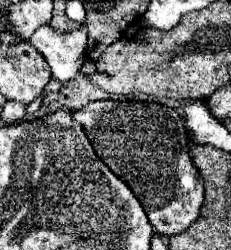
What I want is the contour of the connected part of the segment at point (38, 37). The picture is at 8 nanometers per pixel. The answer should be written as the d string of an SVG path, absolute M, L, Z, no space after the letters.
M46 24L32 34L30 42L50 64L52 76L62 82L74 78L84 64L84 24L74 32L56 32L52 26Z

